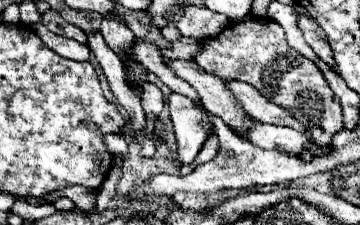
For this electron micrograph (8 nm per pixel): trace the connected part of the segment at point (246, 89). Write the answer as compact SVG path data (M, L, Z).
M224 80L226 88L234 94L236 102L242 106L242 110L258 120L258 122L268 122L268 124L276 124L276 126L290 126L294 130L300 130L304 132L304 126L294 120L288 112L284 112L282 108L278 108L276 104L268 102L256 88L252 88L250 84L246 82L240 82L240 80Z

